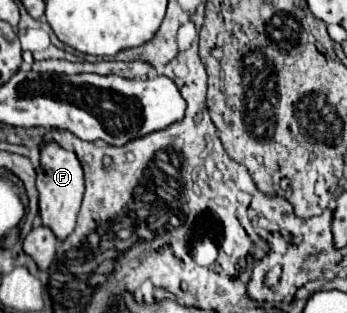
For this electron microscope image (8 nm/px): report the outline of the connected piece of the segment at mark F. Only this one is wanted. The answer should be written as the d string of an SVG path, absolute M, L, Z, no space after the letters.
M49 141L41 149L41 161L39 161L39 171L37 171L37 191L39 191L39 209L41 209L41 219L43 225L51 227L57 239L65 239L73 229L81 205L85 189L85 177L83 177L83 165L77 159L73 151L63 149L59 143Z

